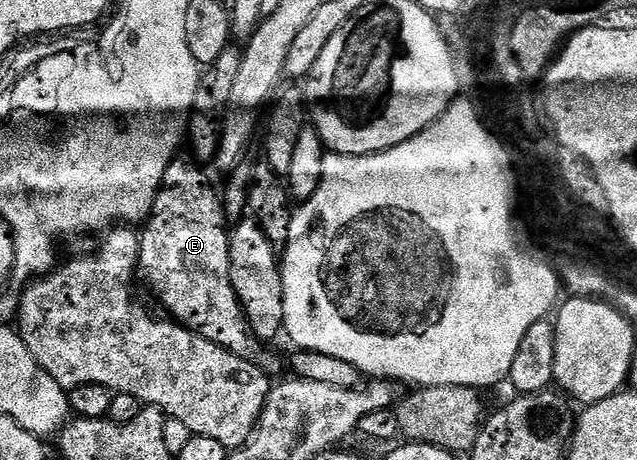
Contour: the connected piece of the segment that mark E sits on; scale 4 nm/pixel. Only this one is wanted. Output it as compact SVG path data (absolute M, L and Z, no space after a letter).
M174 158L169 172L163 177L161 188L157 191L157 200L153 202L153 211L143 224L140 232L141 248L137 270L140 282L153 290L155 298L161 302L166 316L174 323L180 323L189 331L201 335L207 341L235 353L235 357L253 363L263 369L266 375L276 377L281 371L281 363L273 351L264 351L262 340L254 335L241 308L239 297L231 285L231 261L229 260L229 233L225 217L225 204L222 196L209 184L202 168L188 158Z

